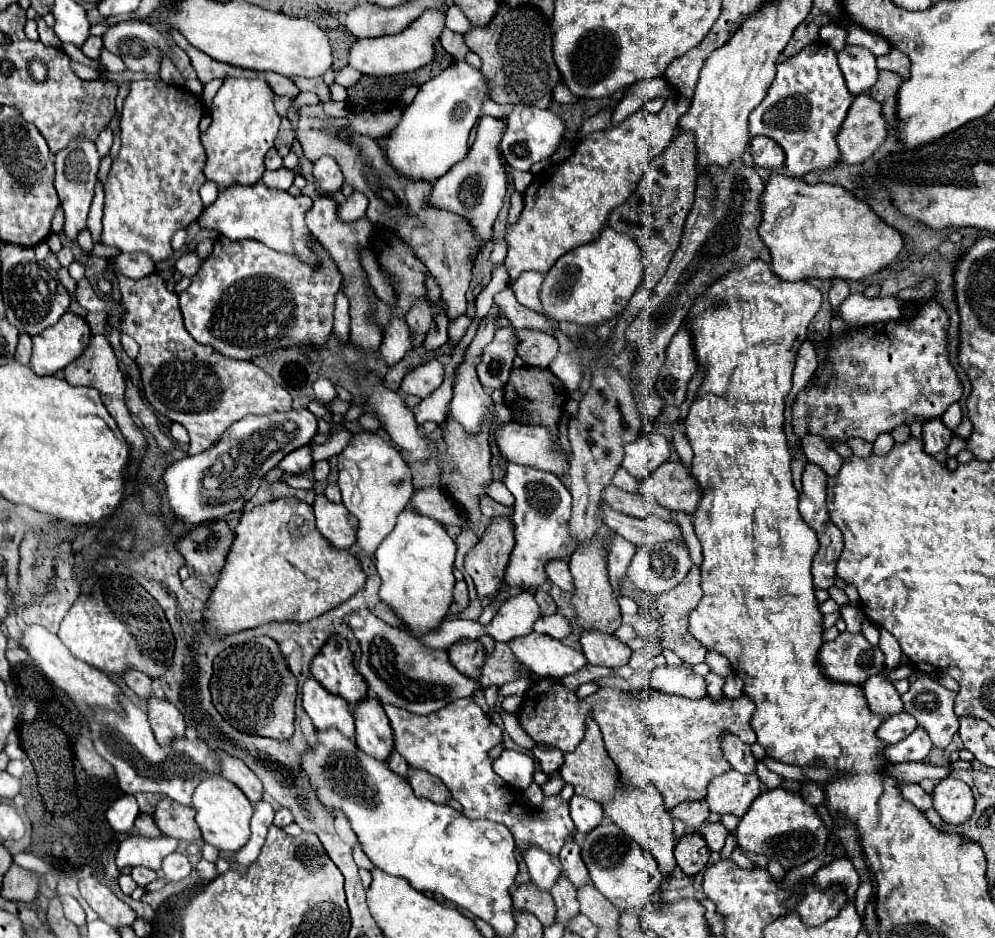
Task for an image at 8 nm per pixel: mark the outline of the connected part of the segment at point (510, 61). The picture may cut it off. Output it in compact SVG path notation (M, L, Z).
M500 4L498 14L486 28L472 26L464 34L466 46L482 58L480 72L490 84L488 98L496 104L526 104L536 108L548 108L552 102L552 90L560 82L558 66L552 58L552 30L550 22L540 10L532 6L508 8Z

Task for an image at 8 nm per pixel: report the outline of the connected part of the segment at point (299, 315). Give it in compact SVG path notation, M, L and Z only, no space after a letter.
M220 236L190 286L180 294L186 330L196 342L214 346L236 360L252 360L292 346L324 348L332 332L334 294L340 288L342 272L314 236L312 250L316 250L320 266L276 252L256 240L232 242Z

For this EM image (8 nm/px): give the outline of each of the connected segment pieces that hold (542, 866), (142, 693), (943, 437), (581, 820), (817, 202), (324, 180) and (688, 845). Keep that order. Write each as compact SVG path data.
M530 846L522 854L522 858L528 866L532 882L536 882L536 886L540 886L540 890L550 890L554 886L556 878L560 876L560 868L552 860L552 856L544 854L544 850L540 850L538 846Z
M128 670L128 674L122 674L122 680L130 690L134 690L142 700L152 696L152 680L146 674L140 674L138 670Z
M936 418L936 420L928 420L922 426L922 436L924 436L924 450L926 450L926 454L934 456L934 454L946 450L946 446L952 440L952 430L948 430L942 424L942 420Z
M572 796L570 800L570 816L574 820L578 834L588 834L602 822L602 806L584 796Z
M774 172L760 194L760 210L762 222L758 226L758 234L770 250L772 272L784 280L830 280L836 276L844 280L862 280L890 264L904 246L902 236L894 228L886 226L864 200L856 198L854 192L838 184L808 184L802 178Z
M322 156L318 162L314 162L314 178L324 194L334 194L344 184L344 176L336 160L330 156Z
M692 832L692 834L680 836L680 840L674 848L674 856L676 856L678 866L686 874L696 874L708 864L710 850L708 850L708 844L704 842L704 838L700 838L700 834Z

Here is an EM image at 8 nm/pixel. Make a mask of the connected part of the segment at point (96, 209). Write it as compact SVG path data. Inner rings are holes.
M96 180L96 190L90 206L90 216L88 216L88 230L96 244L100 244L98 232L102 232L102 204L104 204L104 190L102 190L102 182Z

